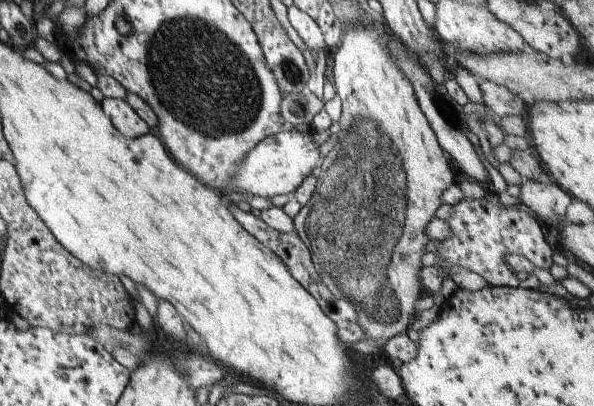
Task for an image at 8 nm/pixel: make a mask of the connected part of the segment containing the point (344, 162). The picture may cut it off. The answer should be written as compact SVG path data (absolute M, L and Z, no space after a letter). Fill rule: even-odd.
M345 28L347 33L344 40L341 45L335 48L335 62L334 69L332 69L335 91L337 91L337 95L340 96L342 102L342 112L339 120L341 131L337 133L339 141L332 152L320 164L321 174L318 175L315 192L310 201L303 205L299 213L293 218L293 225L300 239L312 253L314 263L322 263L322 267L326 267L326 271L330 271L330 275L334 275L334 279L338 279L338 283L342 283L342 291L346 291L346 299L352 301L358 323L364 329L364 338L366 340L376 339L376 341L380 341L382 345L385 345L396 334L406 333L412 325L414 317L416 317L414 305L416 305L416 301L418 301L419 295L422 293L420 269L423 266L420 259L426 253L424 247L431 240L427 234L427 225L431 219L436 217L436 211L442 205L442 194L455 182L452 169L450 169L450 159L442 147L439 146L436 134L431 128L428 118L422 113L416 101L413 87L410 85L408 78L399 70L399 67L390 57L385 44L385 34L379 34L373 28Z

